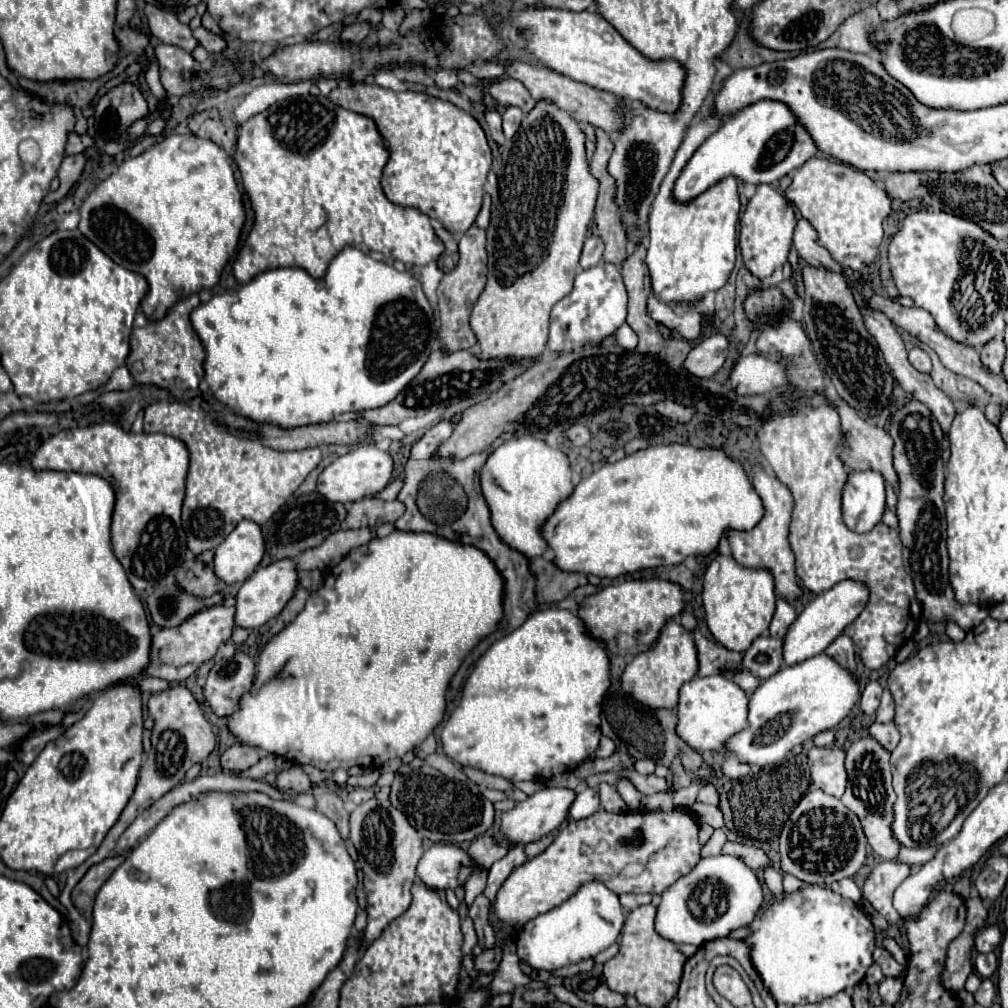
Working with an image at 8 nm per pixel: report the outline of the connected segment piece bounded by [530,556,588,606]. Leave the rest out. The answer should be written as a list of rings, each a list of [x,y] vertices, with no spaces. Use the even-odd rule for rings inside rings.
[[[550,556],[530,558],[530,572],[536,578],[536,602],[538,604],[556,604],[564,600],[574,588],[588,584],[584,574],[560,572],[550,560]]]

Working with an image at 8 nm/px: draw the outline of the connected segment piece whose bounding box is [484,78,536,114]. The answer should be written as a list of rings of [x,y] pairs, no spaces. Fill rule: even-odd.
[[[512,78],[488,82],[484,86],[484,92],[488,92],[500,104],[518,106],[526,114],[536,106],[536,100],[530,96],[530,92],[524,88],[524,84],[518,80],[512,80]]]

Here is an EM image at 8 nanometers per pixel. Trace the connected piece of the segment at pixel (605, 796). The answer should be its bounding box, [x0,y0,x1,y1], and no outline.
[600,784,628,814]

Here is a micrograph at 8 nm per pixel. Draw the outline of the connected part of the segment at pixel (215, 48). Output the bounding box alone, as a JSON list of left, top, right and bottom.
[194,26,226,54]

